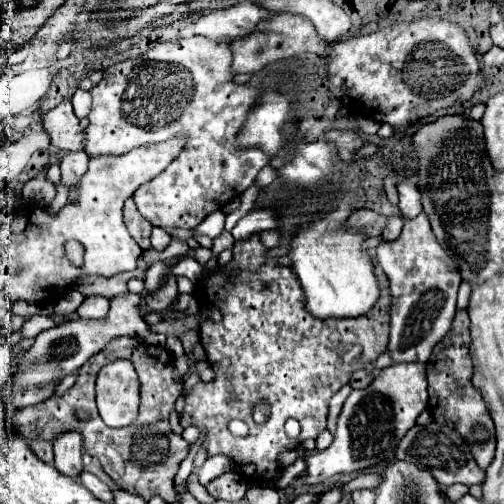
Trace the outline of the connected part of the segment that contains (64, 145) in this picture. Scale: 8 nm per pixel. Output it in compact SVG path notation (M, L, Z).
M62 100L56 108L42 114L42 122L46 132L50 134L52 146L62 150L78 150L78 148L82 150L80 142L84 136L78 126L78 118L72 110L70 100Z

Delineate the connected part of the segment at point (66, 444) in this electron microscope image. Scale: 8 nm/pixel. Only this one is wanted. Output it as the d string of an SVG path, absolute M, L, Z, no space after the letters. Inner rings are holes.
M76 430L60 432L54 440L54 466L72 478L78 478L82 470L82 434Z

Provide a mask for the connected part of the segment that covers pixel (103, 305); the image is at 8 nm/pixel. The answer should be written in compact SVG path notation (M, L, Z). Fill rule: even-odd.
M86 296L80 304L80 318L106 318L110 310L110 300L102 296Z

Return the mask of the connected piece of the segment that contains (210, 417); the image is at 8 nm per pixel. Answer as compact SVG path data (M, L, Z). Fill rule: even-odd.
M258 234L250 236L244 242L236 242L232 248L234 256L226 268L218 268L210 274L202 274L196 282L196 298L200 298L200 306L214 306L222 312L222 322L216 324L212 320L202 320L200 324L200 344L206 350L208 364L216 372L212 382L198 382L186 396L184 396L184 412L180 416L180 426L198 426L204 432L206 454L208 458L222 454L228 456L232 462L240 464L254 464L254 476L244 476L246 484L258 486L274 486L282 474L280 454L284 450L296 450L300 442L306 438L316 438L320 430L326 428L326 414L328 414L328 400L334 392L338 392L344 384L348 384L350 376L362 368L362 362L376 360L388 348L388 310L390 310L390 290L388 282L382 278L382 296L376 304L372 314L366 318L328 318L318 320L312 318L304 310L304 294L300 284L296 282L296 274L292 270L282 268L276 260L264 260L266 248L260 244ZM230 270L240 270L238 276L230 278ZM258 400L268 400L272 406L272 414L266 424L254 424L252 420L252 406ZM238 418L248 424L248 436L234 436L228 430L228 422ZM288 418L296 418L302 426L302 432L296 440L288 440L284 434L284 422Z

